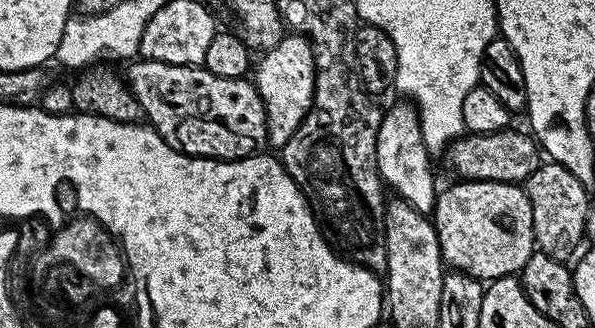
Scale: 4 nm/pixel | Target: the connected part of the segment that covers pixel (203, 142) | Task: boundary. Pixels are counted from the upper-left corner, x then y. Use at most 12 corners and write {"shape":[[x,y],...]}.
{"shape":[[136,59],[126,84],[170,147],[238,161],[268,145],[251,80]]}

